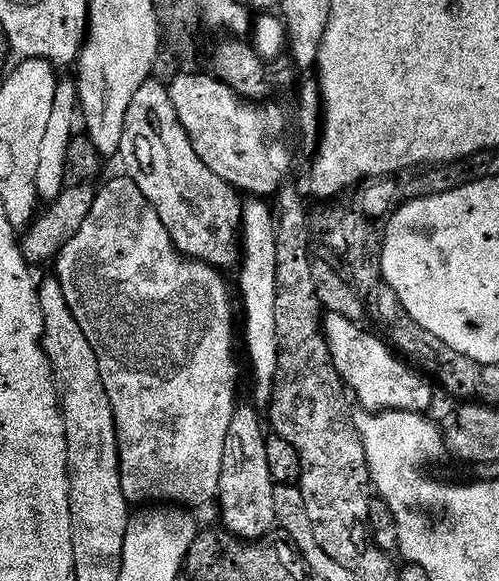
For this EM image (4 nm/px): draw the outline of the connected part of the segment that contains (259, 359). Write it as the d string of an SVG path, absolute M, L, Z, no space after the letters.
M251 214L244 215L243 233L241 236L241 274L239 288L243 296L245 312L245 346L253 368L255 378L254 403L261 408L268 407L273 397L274 378L278 368L280 341L277 338L277 319L275 318L277 244L275 228L272 223L266 225L262 218Z

